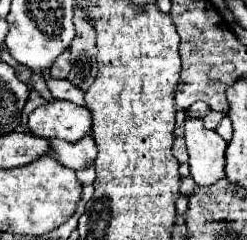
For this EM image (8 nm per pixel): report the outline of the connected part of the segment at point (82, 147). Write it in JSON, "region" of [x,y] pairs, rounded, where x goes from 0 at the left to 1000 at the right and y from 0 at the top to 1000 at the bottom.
{"region":[[[348,554],[324,588],[300,596],[251,579],[202,579],[202,604],[211,604],[211,654],[283,704],[332,704],[356,671],[389,663],[389,596],[364,554]]]}

